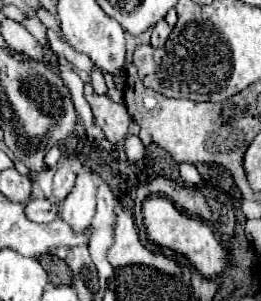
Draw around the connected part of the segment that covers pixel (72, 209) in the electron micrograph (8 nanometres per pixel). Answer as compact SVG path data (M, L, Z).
M81 170L77 174L75 188L63 200L61 218L77 232L91 224L91 218L95 214L95 190L95 174Z

